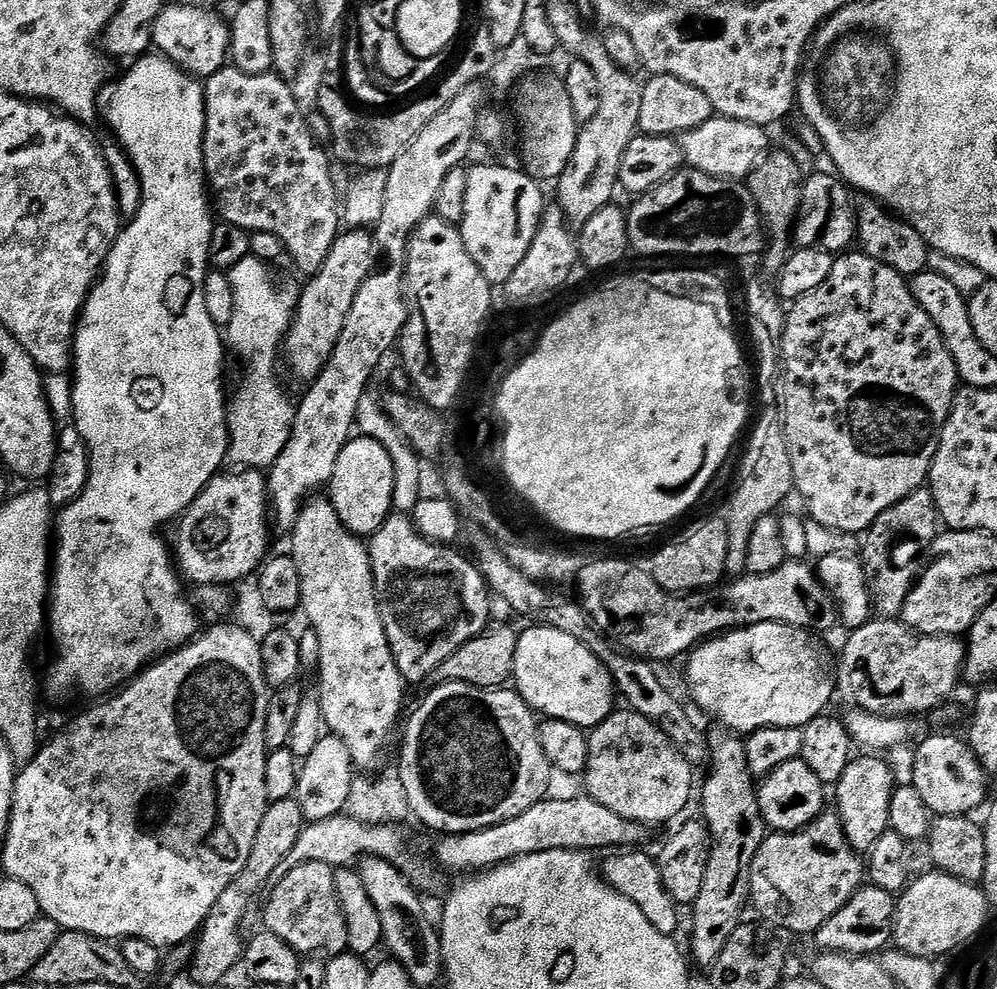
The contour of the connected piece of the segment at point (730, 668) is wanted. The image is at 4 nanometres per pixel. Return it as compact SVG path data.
M755 624L749 628L738 628L725 632L715 638L709 638L699 645L687 657L688 660L688 688L692 691L692 700L708 716L721 720L725 729L737 734L751 734L760 728L770 726L790 726L791 728L803 728L814 718L825 715L829 711L828 703L832 700L832 684L834 688L834 672L828 669L828 660L824 652L811 640L809 633L802 628L792 628L789 624Z

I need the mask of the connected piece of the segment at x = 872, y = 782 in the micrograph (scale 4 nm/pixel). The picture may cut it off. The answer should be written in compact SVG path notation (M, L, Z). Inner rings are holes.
M876 754L857 755L846 766L842 778L834 786L836 805L834 811L840 817L846 838L857 854L867 854L882 838L882 834L889 831L890 798L898 787L898 779L887 764L887 759ZM864 755L864 756L860 756Z

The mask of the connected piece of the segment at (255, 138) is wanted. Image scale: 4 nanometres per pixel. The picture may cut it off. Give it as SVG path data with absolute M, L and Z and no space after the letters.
M225 66L217 70L212 76L207 77L203 85L204 90L204 175L206 177L207 187L214 197L214 204L220 207L219 219L225 224L233 224L239 228L248 229L249 233L265 232L274 234L284 244L284 250L287 259L292 259L296 263L296 268L300 272L305 272L305 277L311 278L316 275L316 271L326 262L326 254L334 246L336 237L342 231L342 208L338 203L338 185L332 181L330 176L330 156L327 151L319 148L316 137L309 127L309 121L302 113L302 107L294 100L294 94L291 93L290 84L285 77L278 76L272 72L263 72L262 74L246 74L242 70Z

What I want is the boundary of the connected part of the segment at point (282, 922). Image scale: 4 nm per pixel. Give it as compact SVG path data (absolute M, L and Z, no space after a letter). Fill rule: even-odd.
M305 860L295 866L289 867L268 900L268 909L264 912L267 931L282 938L282 942L289 944L301 957L315 957L318 954L315 952L338 956L348 947L348 935L334 890L334 868L316 860Z

